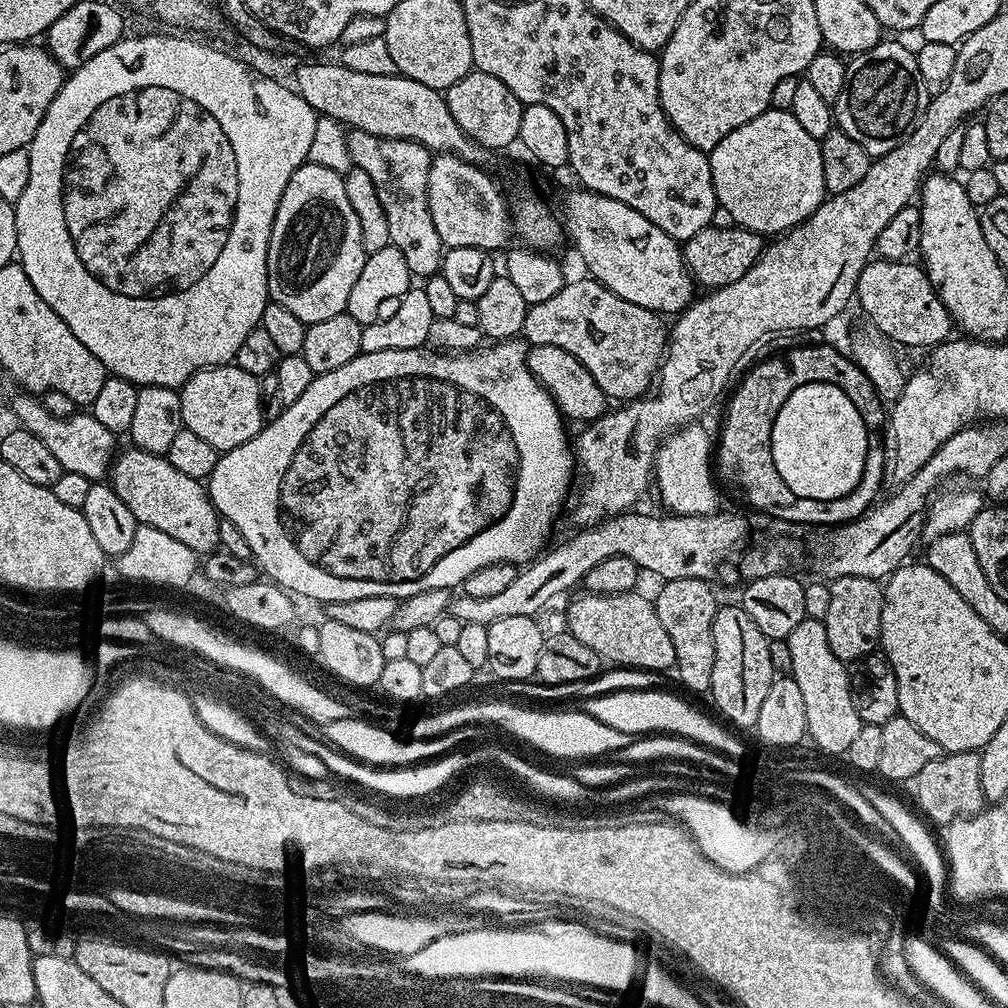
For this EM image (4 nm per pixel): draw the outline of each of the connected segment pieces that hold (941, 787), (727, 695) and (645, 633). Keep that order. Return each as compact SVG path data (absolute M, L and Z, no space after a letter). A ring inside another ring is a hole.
M949 752L922 766L914 781L916 804L936 824L947 826L953 820L975 816L985 807L982 790L980 752Z
M739 604L717 607L714 618L714 674L710 697L720 707L729 725L737 724L740 728L755 729L758 722L758 710L762 710L762 701L766 690L770 690L774 679L772 672L772 652L767 636L754 626L754 618L746 614Z
M633 590L609 596L583 594L569 606L566 628L578 642L590 646L601 661L609 660L609 665L663 673L675 665L674 646L658 619L655 603L638 593Z

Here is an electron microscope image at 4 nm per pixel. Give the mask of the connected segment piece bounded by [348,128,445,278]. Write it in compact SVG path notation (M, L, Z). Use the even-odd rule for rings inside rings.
M351 129L348 132L348 149L353 165L362 170L374 181L374 190L382 201L382 210L386 214L386 223L390 226L392 245L402 250L402 258L406 258L406 266L410 266L413 277L427 278L437 275L445 247L438 238L438 230L434 230L434 220L430 218L428 206L428 174L432 165L433 153L413 140L395 140L385 136L366 134L366 130Z

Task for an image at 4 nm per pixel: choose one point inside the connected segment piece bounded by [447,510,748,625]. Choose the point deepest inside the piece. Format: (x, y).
(671, 546)

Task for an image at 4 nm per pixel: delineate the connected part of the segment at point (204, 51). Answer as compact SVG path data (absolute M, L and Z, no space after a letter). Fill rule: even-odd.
M168 34L168 35L172 35L172 36L132 36L132 35L129 35L129 36L128 36L128 37L127 37L127 38L125 38L125 39L123 39L123 40L119 40L119 42L118 42L118 43L116 43L116 44L115 44L115 45L114 45L114 46L110 46L110 50L102 50L102 54L94 54L94 58L90 58L90 59L89 59L89 60L88 60L88 61L87 61L87 62L86 62L86 63L85 63L85 64L83 64L83 66L82 66L82 67L81 67L81 68L77 68L77 69L75 69L75 71L73 71L73 72L72 72L72 73L71 73L71 75L69 75L69 76L68 76L68 77L67 77L67 79L65 79L65 82L64 82L64 85L62 85L62 86L61 86L61 88L60 88L60 89L59 89L59 90L58 90L58 94L57 94L57 95L56 95L56 97L55 97L55 98L54 98L54 102L50 102L50 110L46 110L46 118L42 118L42 126L38 126L38 134L34 134L34 138L33 138L33 139L32 139L32 142L31 142L31 144L29 144L29 145L28 145L28 147L27 147L27 150L28 150L28 153L29 153L29 154L30 154L30 182L29 182L29 183L28 183L28 185L26 185L26 191L24 191L24 192L23 192L23 194L22 194L22 198L18 198L18 202L17 202L17 203L16 203L16 205L14 205L14 207L15 207L15 209L16 209L16 251L17 251L17 253L18 253L18 262L19 262L19 264L21 264L21 266L22 266L22 267L23 267L23 268L24 268L24 269L25 269L25 270L26 270L26 278L30 278L30 282L34 282L34 290L38 290L38 294L42 294L42 302L46 302L46 303L47 303L47 304L48 304L48 305L49 305L49 306L50 306L50 310L54 310L54 314L58 314L58 318L62 318L62 319L63 319L63 320L64 320L64 321L65 321L65 322L66 322L66 326L70 326L70 330L74 330L74 338L78 338L78 342L82 342L82 346L86 346L86 350L90 350L90 354L94 354L94 358L98 358L98 362L102 362L102 366L103 366L103 367L104 367L104 368L107 368L107 369L108 369L108 371L109 371L109 373L111 373L111 375L113 375L113 376L120 376L120 377L121 377L121 378L122 378L122 379L123 379L123 380L128 380L128 381L130 381L130 383L131 383L131 384L134 384L134 385L137 385L137 386L166 386L166 387L167 387L167 388L175 388L175 389L177 389L177 390L179 390L179 389L181 389L181 388L183 388L183 386L184 386L184 384L185 384L185 382L187 382L187 381L188 381L188 380L189 380L189 378L190 378L190 377L191 377L191 376L192 376L192 375L194 375L194 374L195 374L195 372L197 372L197 371L198 371L198 370L202 370L202 369L203 369L203 368L213 368L213 367L214 367L214 366L218 366L218 365L219 365L219 364L231 364L231 363L233 363L233 361L235 361L235 359L236 359L236 355L237 355L237 354L238 354L238 346L242 346L242 342L243 342L243 341L244 341L244 339L246 339L246 334L250 334L250 330L254 330L254 329L255 329L255 328L256 328L256 327L257 327L257 326L258 326L258 325L259 325L259 322L260 322L260 319L261 319L261 318L262 318L262 310L266 310L266 306L267 306L267 305L268 305L268 303L270 303L270 297L269 297L269 294L268 294L268 247L269 247L269 246L270 246L270 230L271 230L271 229L272 229L272 227L273 227L273 226L274 226L274 214L275 214L275 213L276 213L276 211L277 211L277 210L278 210L278 202L279 202L279 201L280 201L280 199L281 199L281 198L282 198L282 190L286 190L286 182L290 182L290 178L291 178L291 177L292 177L292 175L293 175L293 174L294 174L294 170L298 170L298 169L299 169L299 168L300 168L300 167L302 167L302 166L303 166L303 164L304 164L304 163L306 163L306 161L307 161L307 158L308 158L308 155L309 155L309 154L310 154L310 141L312 141L312 139L313 139L313 138L314 138L314 126L315 126L315 125L316 125L316 122L317 122L317 119L318 119L318 113L316 113L316 112L315 112L315 111L314 111L314 109L313 109L313 108L312 108L312 107L311 107L311 106L309 106L309 105L308 105L308 104L307 104L307 103L306 103L306 102L305 102L305 101L304 101L304 99L303 99L303 98L301 98L301 96L300 96L300 95L298 95L298 93L296 93L296 91L294 91L294 90L293 90L293 89L292 89L292 88L291 88L291 87L289 87L289 85L288 85L288 88L287 88L287 86L286 86L286 85L284 85L284 84L279 84L279 82L278 82L278 81L276 81L276 80L271 80L271 78L270 78L270 77L268 77L268 76L263 76L263 74L262 74L262 73L260 73L260 72L255 72L255 70L254 70L254 69L252 69L252 68L247 68L247 66L246 66L246 65L244 65L244 64L243 64L243 62L242 62L242 61L240 61L240 60L235 60L235 58L234 58L234 57L232 57L232 56L231 56L231 54L230 54L230 53L228 53L228 52L219 52L219 50L218 50L218 49L216 49L216 48L211 48L211 46L210 46L210 45L208 45L208 44L203 44L203 42L202 42L202 41L200 41L200 40L187 40L187 38L186 38L186 37L184 37L184 36L187 36L187 35L184 35L184 34Z

